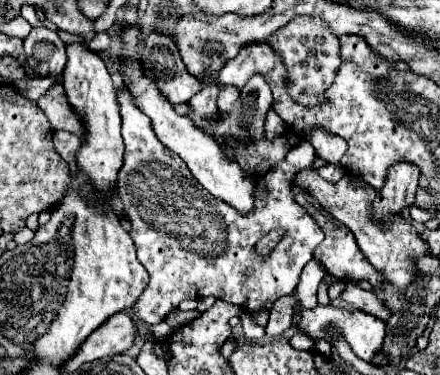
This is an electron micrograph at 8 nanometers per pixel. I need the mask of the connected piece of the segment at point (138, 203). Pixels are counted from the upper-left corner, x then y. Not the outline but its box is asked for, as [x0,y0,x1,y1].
[118,92,324,324]

